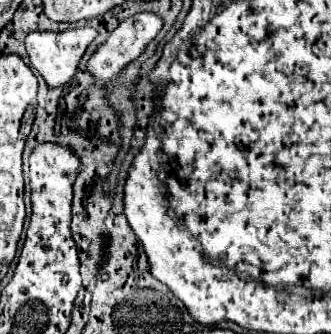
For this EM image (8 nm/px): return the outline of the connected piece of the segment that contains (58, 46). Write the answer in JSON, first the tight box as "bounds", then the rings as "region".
{"bounds":[26,26,96,88],"region":[[[76,26],[64,32],[50,32],[50,30],[48,32],[30,32],[26,36],[26,50],[28,50],[32,66],[44,76],[46,84],[50,88],[56,88],[56,86],[64,86],[72,78],[82,54],[88,48],[88,42],[92,42],[94,36],[96,36],[96,30],[90,26]]]}

